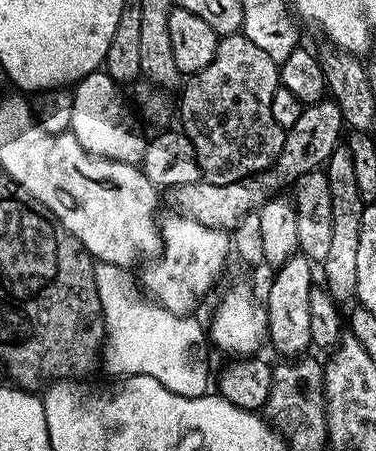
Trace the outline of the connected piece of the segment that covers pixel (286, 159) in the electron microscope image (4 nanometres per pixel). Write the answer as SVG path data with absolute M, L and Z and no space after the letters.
M324 100L315 102L312 106L304 106L297 124L286 131L281 152L270 170L233 184L209 184L202 180L193 184L181 184L169 192L169 198L175 205L172 206L174 213L184 214L189 220L197 220L199 224L205 224L205 228L234 231L235 226L245 220L245 216L258 212L271 198L286 191L283 190L286 186L288 189L301 176L326 167L331 153L341 145L343 130L345 131L343 112L335 102Z

